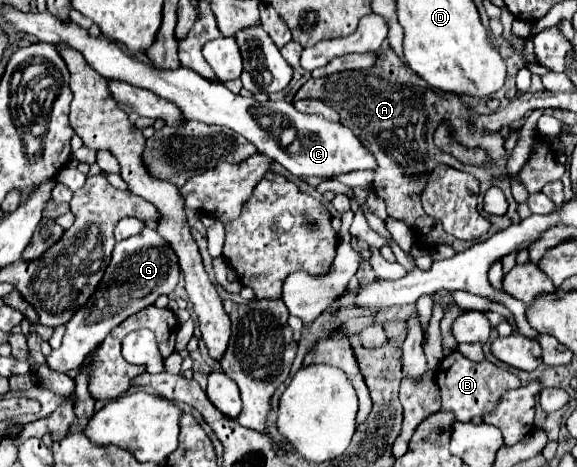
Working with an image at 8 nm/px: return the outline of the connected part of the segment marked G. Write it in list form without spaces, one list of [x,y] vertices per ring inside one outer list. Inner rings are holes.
[[[145,228],[141,234],[117,242],[99,288],[91,300],[87,300],[87,304],[79,308],[79,312],[75,312],[75,316],[67,322],[63,344],[59,350],[49,354],[47,366],[59,374],[67,374],[69,370],[79,368],[89,352],[93,352],[115,326],[119,326],[127,316],[151,306],[157,296],[169,294],[177,282],[179,266],[175,264],[175,252],[163,244],[163,238],[157,236],[157,230]]]

